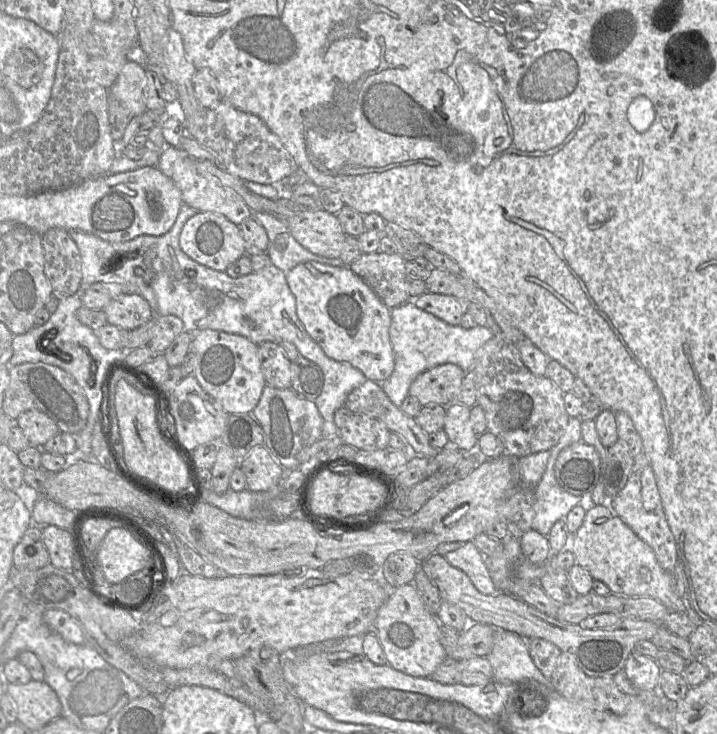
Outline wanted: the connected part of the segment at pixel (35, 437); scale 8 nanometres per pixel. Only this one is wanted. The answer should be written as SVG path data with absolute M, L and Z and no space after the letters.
M39 410L23 412L15 423L28 439L30 446L39 448L60 432L54 420Z

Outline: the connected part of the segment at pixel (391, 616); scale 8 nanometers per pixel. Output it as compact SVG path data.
M414 583L392 589L392 594L378 611L374 626L386 655L388 665L395 670L413 677L430 677L447 657L446 650L439 641L439 621L436 616L426 609Z

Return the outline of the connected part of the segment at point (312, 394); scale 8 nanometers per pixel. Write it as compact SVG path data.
M299 355L291 361L291 389L300 397L314 401L321 393L324 384L322 370L314 362Z

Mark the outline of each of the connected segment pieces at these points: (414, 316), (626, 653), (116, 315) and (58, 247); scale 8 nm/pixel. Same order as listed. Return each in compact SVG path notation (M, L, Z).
M404 303L400 306L397 306L393 309L391 309L391 324L389 328L389 336L390 336L390 343L393 349L393 354L394 354L394 370L390 377L386 379L384 382L376 382L376 383L381 383L381 388L385 392L385 394L388 396L388 398L392 401L392 403L400 407L404 399L409 395L409 387L411 383L417 378L418 375L420 375L422 372L429 370L433 367L439 366L441 364L446 364L446 363L452 363L458 365L462 370L465 372L468 372L469 369L471 369L474 365L474 355L476 351L488 340L492 339L494 337L493 332L491 329L488 327L482 327L479 325L475 325L473 328L470 329L465 329L462 328L460 325L458 326L453 326L450 324L447 324L446 322L442 321L441 319L435 317L434 315L416 307L413 303Z
M432 554L425 561L421 561L421 568L437 587L442 601L461 609L473 622L516 633L525 640L547 640L556 645L561 652L571 654L579 668L590 677L613 677L624 670L626 660L634 651L636 643L650 640L662 625L661 622L649 620L621 619L616 625L605 629L584 629L579 624L562 622L556 617L541 613L509 593L480 593L463 571L449 564L441 555Z
M137 293L121 294L112 299L102 310L108 324L127 331L148 322L155 314L148 301Z
M51 228L42 235L44 273L59 301L74 295L82 280L82 259L74 240L63 228Z

